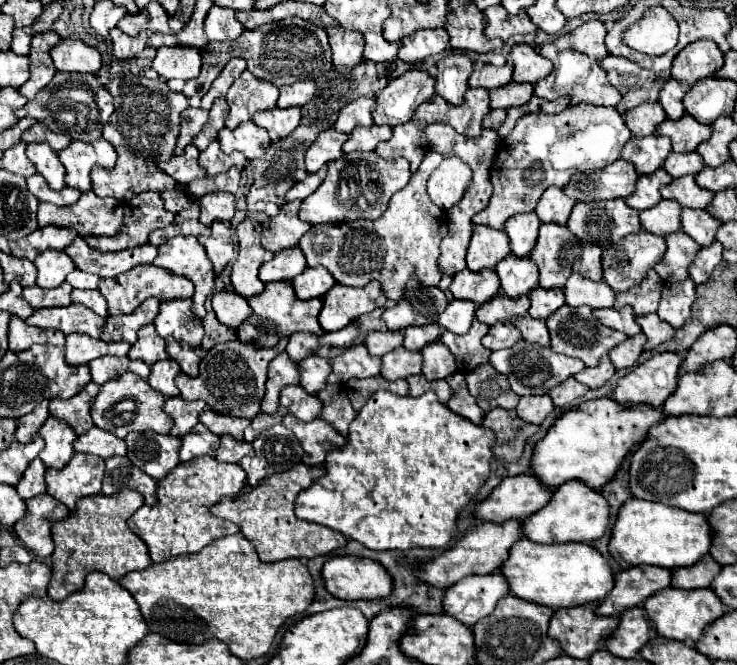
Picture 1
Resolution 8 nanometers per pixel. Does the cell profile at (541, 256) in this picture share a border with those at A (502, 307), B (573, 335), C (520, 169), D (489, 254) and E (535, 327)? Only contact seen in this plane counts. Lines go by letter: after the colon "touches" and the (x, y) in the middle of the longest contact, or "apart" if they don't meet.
A: apart
B: apart
C: apart
D: apart
E: apart

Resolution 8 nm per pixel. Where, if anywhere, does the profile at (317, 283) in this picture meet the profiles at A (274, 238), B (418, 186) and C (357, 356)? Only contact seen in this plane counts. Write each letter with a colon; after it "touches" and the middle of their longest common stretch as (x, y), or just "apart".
A: apart
B: touches (326, 268)
C: apart

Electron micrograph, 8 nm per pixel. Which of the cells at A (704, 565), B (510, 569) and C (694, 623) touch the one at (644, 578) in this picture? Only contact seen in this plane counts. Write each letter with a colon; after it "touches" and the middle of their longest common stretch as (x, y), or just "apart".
A: touches (670, 577)
B: touches (610, 589)
C: touches (654, 594)

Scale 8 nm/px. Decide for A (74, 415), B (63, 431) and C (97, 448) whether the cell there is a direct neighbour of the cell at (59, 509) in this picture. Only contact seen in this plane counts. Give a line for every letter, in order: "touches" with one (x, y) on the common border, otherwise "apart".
A: apart
B: apart
C: apart

